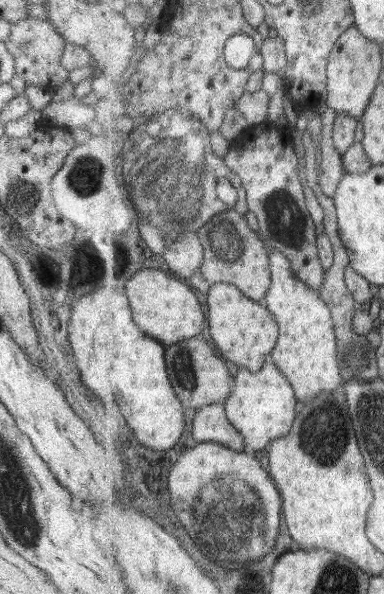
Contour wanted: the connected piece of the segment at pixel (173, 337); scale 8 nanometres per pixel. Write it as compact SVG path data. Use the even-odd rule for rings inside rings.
M148 268L140 274L136 274L128 284L128 294L132 298L138 324L142 324L142 328L146 328L146 332L150 332L154 338L158 338L160 341L178 344L186 338L200 336L206 328L208 318L206 318L204 306L200 302L200 296L186 282L172 278L164 270Z

